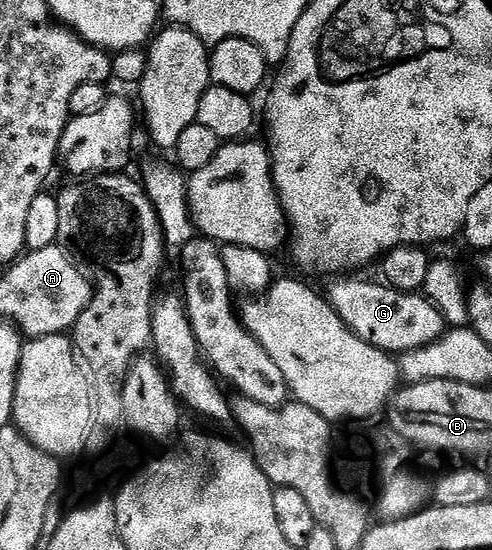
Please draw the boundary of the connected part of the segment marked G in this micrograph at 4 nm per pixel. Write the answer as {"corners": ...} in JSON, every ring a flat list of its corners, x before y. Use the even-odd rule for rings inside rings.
{"corners":[[357,278,330,279,333,281,329,284,327,299,330,306,339,314,339,318,343,318,346,326,350,328,356,336,363,338,363,342,367,342,371,346,375,346,379,350,390,354,404,354,427,346,445,334,447,325,445,319,442,317,441,311,439,311,424,294,400,292,392,288,390,284,384,282,378,282,378,284,376,284,373,280,353,279]]}

